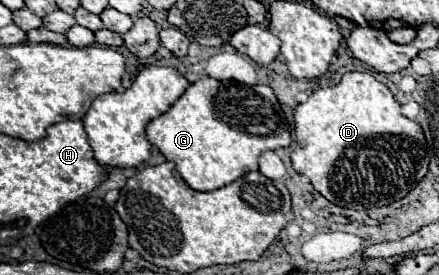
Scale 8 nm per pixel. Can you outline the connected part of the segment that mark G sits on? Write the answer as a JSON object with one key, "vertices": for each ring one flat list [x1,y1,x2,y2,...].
{"vertices":[[202,75,198,81,190,83,182,97,162,115,150,121,146,127,148,141,158,147,168,161,176,163,178,173,182,179,196,191,216,191,250,171,258,169,258,157,264,151,274,151,280,147,288,147,290,139,290,125,284,125,284,111,268,85,244,85,238,81,218,81,212,77]]}

